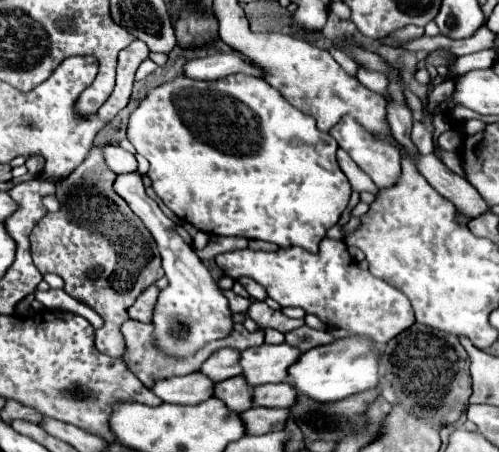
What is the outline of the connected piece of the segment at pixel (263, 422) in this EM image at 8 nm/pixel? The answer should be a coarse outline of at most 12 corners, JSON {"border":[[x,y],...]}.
{"border":[[252,407],[242,413],[248,435],[282,431],[288,409]]}

